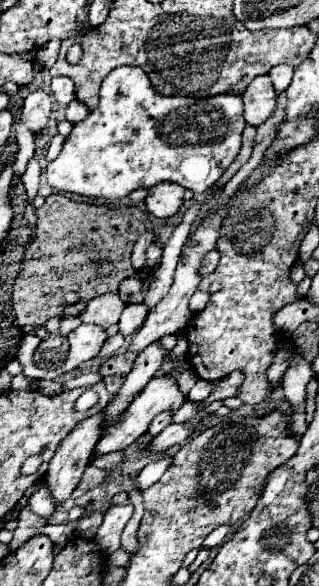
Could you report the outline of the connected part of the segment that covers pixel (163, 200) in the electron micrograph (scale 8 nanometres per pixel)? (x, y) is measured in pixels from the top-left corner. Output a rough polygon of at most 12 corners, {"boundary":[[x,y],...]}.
{"boundary":[[161,182],[149,188],[147,210],[171,218],[183,204],[183,186]]}

